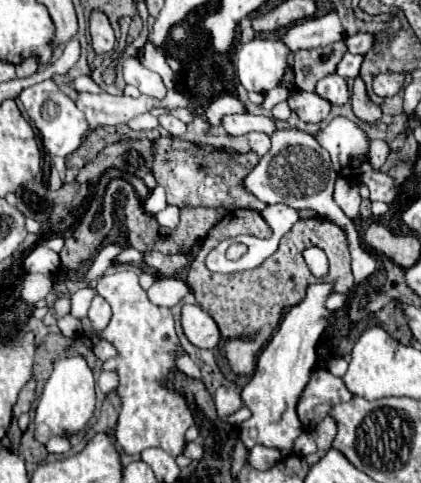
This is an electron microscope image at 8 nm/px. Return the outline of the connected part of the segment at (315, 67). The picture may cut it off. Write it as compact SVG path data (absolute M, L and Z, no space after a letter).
M338 41L328 47L320 47L316 51L308 51L308 49L298 51L292 63L292 71L296 75L296 87L302 91L314 91L316 81L336 71L336 65L344 53L346 53L344 41Z

